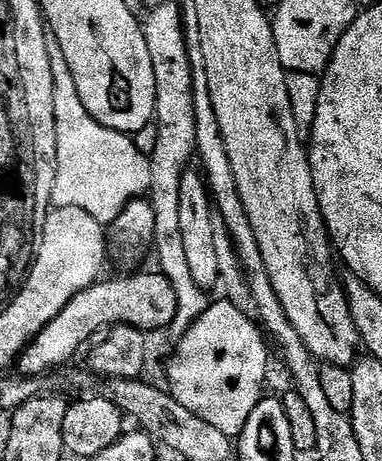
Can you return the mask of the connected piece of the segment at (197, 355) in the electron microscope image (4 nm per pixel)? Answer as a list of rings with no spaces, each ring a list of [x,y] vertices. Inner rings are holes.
[[[219,301],[209,304],[175,343],[176,351],[168,362],[166,386],[178,404],[218,428],[226,437],[236,440],[242,428],[246,428],[250,412],[254,412],[265,393],[268,350],[264,347],[261,331],[251,317],[248,319],[243,314],[244,310],[230,301]]]

